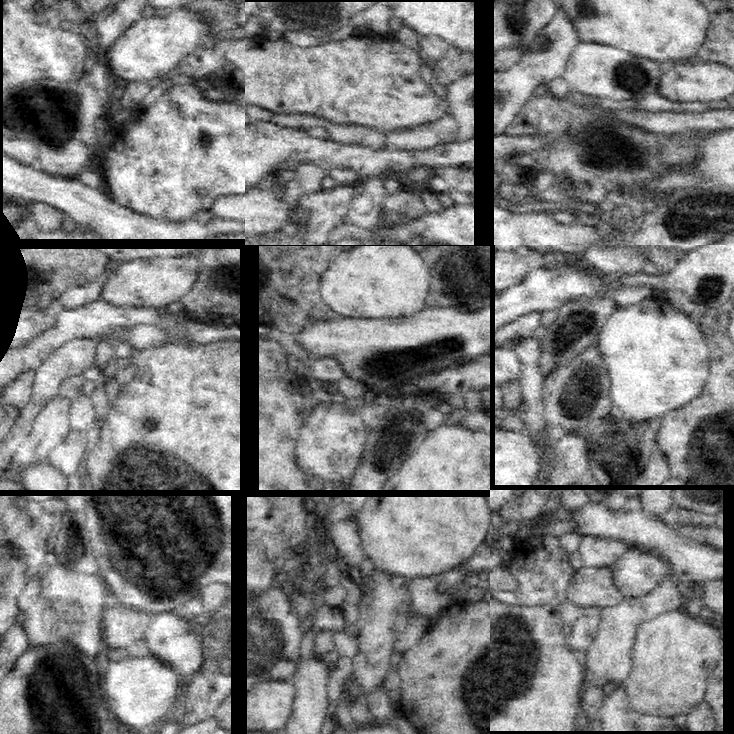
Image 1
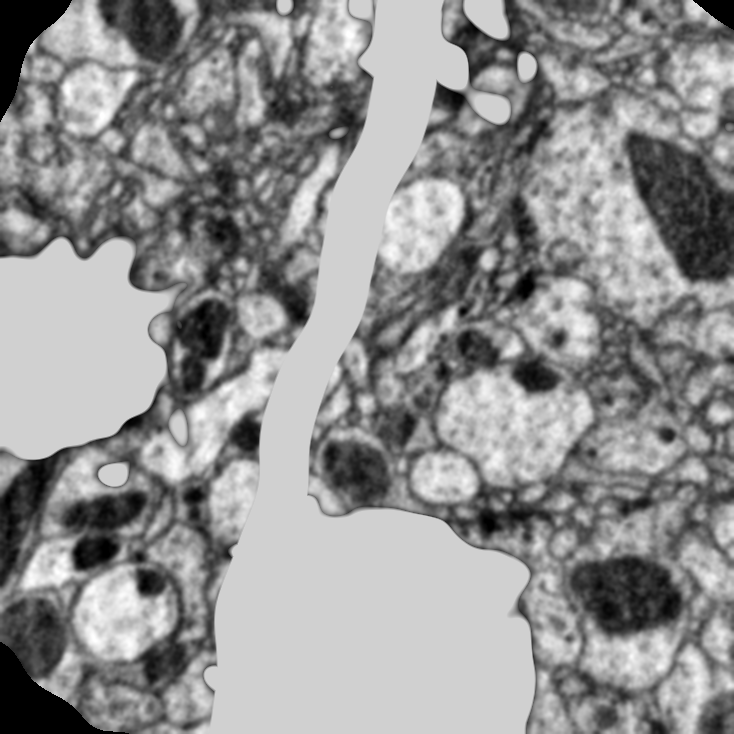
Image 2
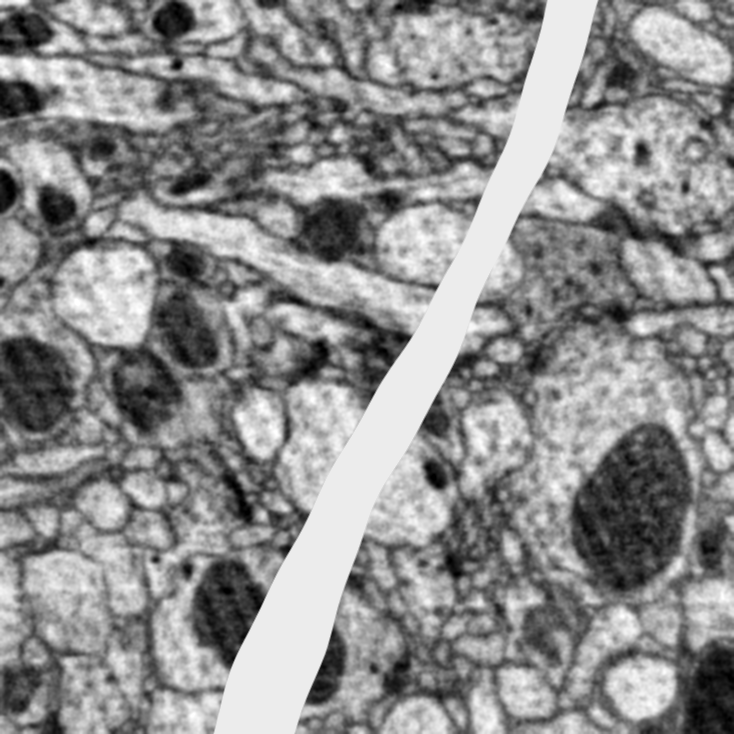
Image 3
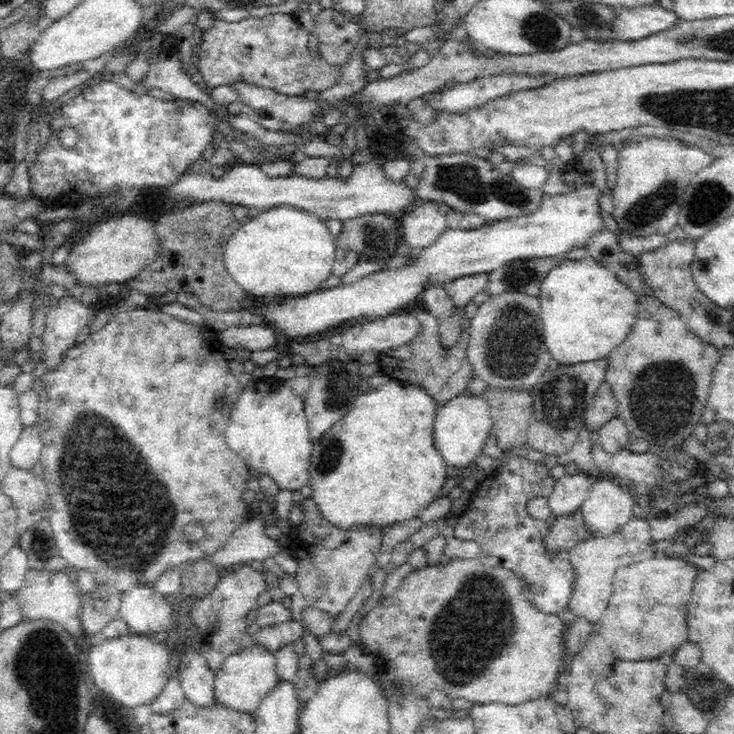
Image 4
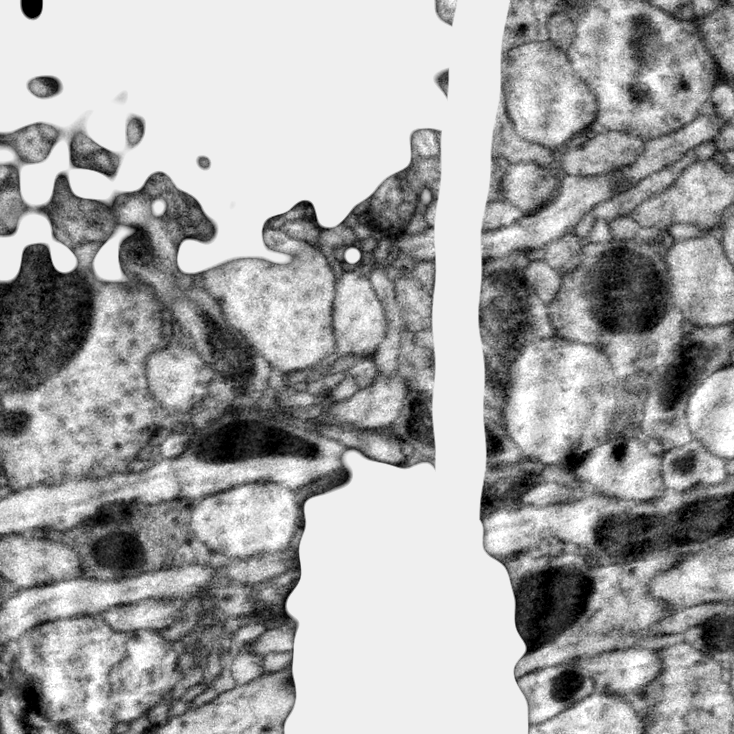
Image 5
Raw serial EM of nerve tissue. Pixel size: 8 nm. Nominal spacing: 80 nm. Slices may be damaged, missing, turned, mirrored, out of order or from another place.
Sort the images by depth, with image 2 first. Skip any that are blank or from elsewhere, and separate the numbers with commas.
2, 4, 3, 1, 5

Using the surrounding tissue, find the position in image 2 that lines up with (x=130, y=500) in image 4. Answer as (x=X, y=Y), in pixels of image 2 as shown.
(x=693, y=234)

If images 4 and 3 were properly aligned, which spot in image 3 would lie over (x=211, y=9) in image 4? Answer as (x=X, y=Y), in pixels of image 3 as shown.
(x=503, y=1)

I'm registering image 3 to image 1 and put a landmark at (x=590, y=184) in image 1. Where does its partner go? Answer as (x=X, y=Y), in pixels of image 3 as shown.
(x=203, y=127)

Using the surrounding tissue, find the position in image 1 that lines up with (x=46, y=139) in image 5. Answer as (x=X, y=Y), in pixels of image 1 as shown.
(x=214, y=700)

